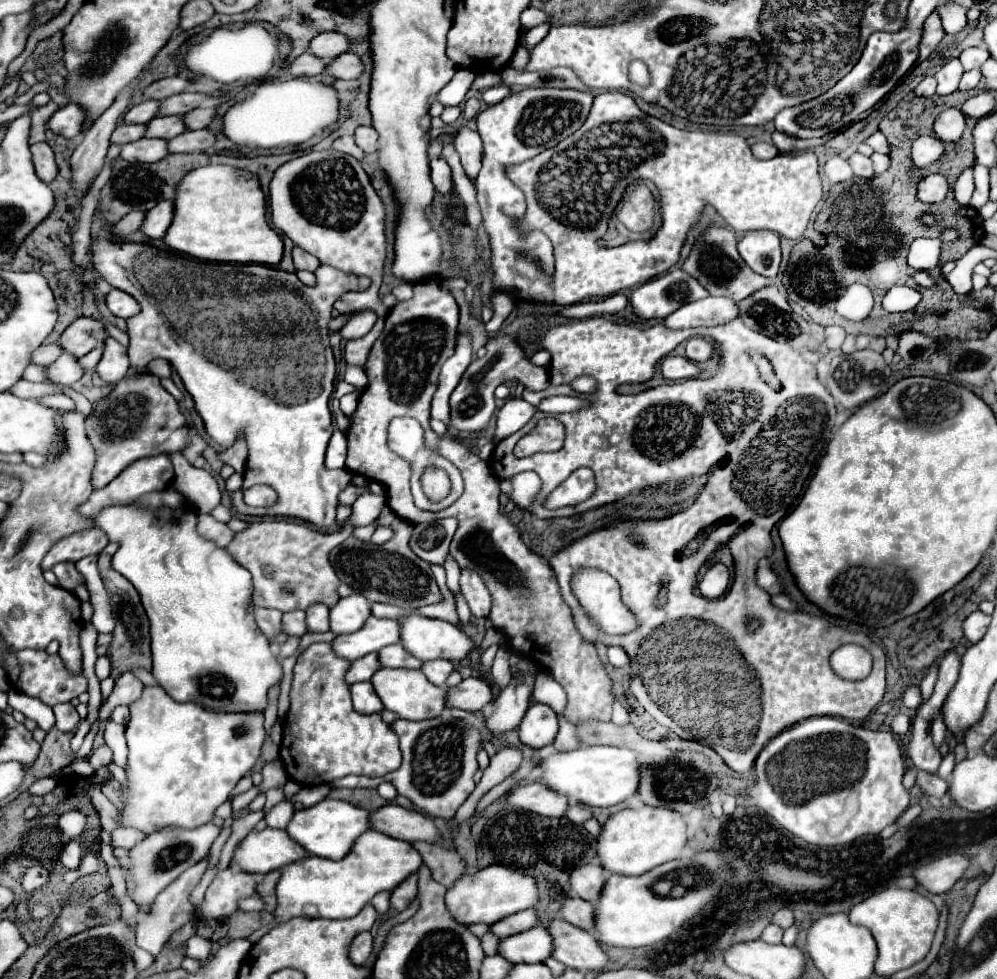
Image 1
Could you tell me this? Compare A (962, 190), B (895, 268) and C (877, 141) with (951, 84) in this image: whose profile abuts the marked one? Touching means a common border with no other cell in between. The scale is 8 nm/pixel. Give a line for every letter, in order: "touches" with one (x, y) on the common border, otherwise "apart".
A: apart
B: touches (946, 95)
C: apart

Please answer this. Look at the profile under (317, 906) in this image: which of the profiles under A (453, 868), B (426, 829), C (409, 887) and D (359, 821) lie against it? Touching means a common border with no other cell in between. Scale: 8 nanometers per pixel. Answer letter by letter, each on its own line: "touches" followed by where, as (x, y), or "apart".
A: touches (416, 851)
B: touches (389, 835)
C: touches (403, 879)
D: touches (341, 857)

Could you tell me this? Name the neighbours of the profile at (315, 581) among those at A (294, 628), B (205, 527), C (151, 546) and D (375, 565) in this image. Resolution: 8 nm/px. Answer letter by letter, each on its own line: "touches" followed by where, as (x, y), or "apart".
A: touches (294, 609)
B: touches (230, 540)
C: touches (246, 569)
D: touches (330, 560)

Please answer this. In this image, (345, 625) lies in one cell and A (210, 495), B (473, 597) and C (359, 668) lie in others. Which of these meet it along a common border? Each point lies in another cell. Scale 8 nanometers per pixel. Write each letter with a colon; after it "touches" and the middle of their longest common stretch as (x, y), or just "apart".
A: apart
B: apart
C: apart

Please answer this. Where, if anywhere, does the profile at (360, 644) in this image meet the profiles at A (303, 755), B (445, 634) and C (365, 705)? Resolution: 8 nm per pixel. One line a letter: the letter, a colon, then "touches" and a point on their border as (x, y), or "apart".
A: touches (337, 655)
B: touches (398, 630)
C: apart

